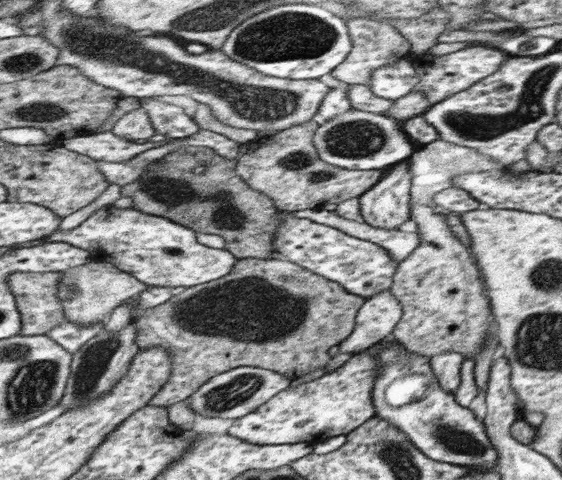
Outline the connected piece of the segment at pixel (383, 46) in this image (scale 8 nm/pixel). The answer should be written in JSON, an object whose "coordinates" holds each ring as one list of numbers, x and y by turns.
{"coordinates":[[352,17,348,21,353,48,345,62,329,74,329,78,347,84,367,84,375,68,411,56,411,43,395,27,375,19]]}

